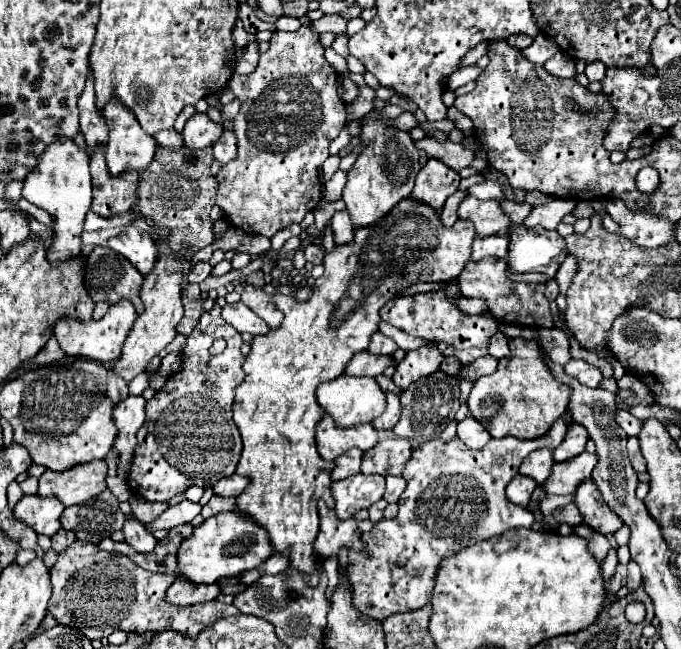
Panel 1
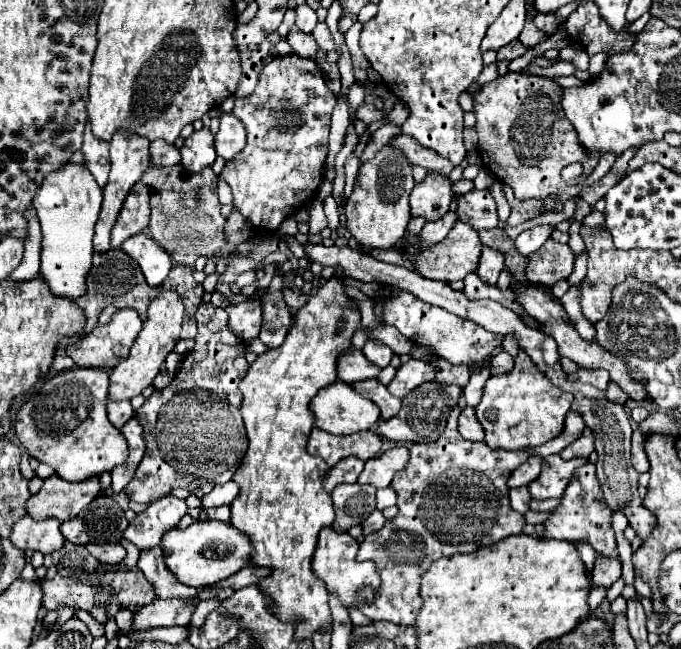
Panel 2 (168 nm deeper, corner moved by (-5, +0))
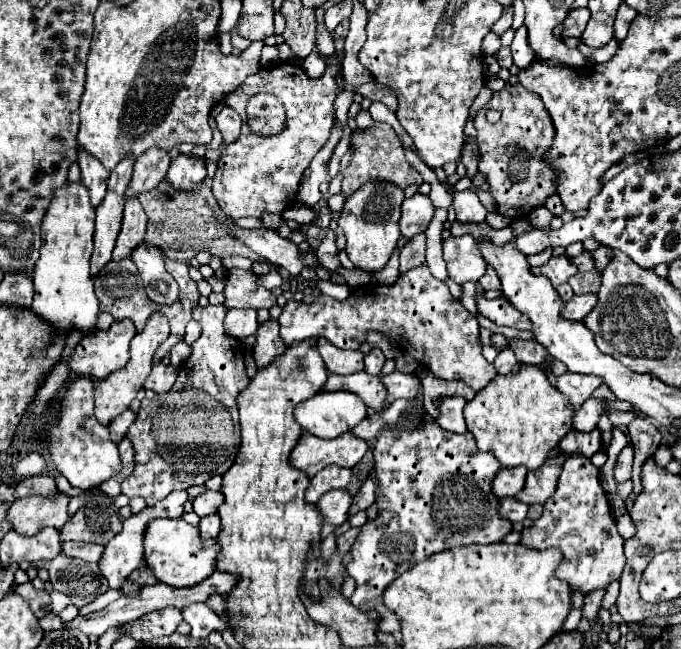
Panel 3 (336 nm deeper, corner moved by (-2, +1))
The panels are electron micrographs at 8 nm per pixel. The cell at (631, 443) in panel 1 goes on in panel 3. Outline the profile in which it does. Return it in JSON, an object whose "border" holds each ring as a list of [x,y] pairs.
{"border":[[[627,444],[627,446],[619,452],[619,458],[617,458],[615,468],[613,468],[613,476],[615,476],[615,482],[617,482],[617,484],[631,480],[631,464],[633,464],[633,446]]]}

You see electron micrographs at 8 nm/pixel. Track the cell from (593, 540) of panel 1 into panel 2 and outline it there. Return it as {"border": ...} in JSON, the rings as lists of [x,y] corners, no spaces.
{"border":[[[600,553],[596,555],[596,563],[592,569],[592,583],[610,587],[618,577],[620,577],[620,559],[618,557],[602,557]]]}

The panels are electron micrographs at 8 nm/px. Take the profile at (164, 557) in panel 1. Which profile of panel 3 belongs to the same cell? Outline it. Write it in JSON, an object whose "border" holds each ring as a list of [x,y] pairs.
{"border":[[[63,542],[61,544],[61,554],[69,558],[79,558],[85,562],[99,562],[103,552],[103,546],[99,544],[75,544],[75,542]]]}

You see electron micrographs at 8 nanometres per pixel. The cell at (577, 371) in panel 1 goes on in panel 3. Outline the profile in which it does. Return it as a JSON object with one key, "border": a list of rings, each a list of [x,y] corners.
{"border":[[[565,372],[555,380],[557,388],[571,398],[571,404],[575,410],[581,408],[581,404],[591,398],[591,394],[603,384],[603,378],[599,376],[587,376],[587,374],[571,374]]]}

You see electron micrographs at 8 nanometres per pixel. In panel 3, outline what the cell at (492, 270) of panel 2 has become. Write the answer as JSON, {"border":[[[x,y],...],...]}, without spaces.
{"border":[[[487,266],[487,272],[485,272],[485,276],[483,276],[479,282],[481,282],[483,290],[501,290],[499,276],[495,276],[495,272],[493,272],[491,266]]]}

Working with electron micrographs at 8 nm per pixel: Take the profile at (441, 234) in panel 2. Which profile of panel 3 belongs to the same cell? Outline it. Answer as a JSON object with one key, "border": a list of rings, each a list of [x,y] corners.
{"border":[[[417,234],[413,236],[405,248],[401,250],[401,266],[399,266],[399,272],[401,274],[407,274],[407,270],[415,268],[415,266],[421,266],[425,262],[425,234]]]}

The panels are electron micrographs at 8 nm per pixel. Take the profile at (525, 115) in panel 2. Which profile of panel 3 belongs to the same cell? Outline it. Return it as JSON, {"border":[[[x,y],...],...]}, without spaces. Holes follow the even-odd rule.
{"border":[[[521,84],[505,86],[495,92],[493,98],[477,112],[477,146],[479,146],[479,172],[489,184],[489,194],[497,202],[497,212],[509,220],[527,216],[533,208],[541,206],[543,200],[555,194],[555,174],[551,164],[543,162],[545,150],[551,146],[555,128],[551,124],[549,112],[543,108],[543,102],[535,92],[525,90]],[[493,108],[501,112],[501,120],[491,124],[485,118],[485,112]]]}

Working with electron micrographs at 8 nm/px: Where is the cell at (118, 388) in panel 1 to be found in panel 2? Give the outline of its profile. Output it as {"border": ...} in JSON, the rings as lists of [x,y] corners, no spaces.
{"border":[[[108,401],[106,409],[108,409],[108,419],[118,429],[122,429],[122,425],[134,415],[134,409],[132,409],[130,401]]]}

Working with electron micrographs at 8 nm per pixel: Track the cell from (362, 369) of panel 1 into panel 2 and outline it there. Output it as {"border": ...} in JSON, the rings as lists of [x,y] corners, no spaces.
{"border":[[[350,349],[338,359],[338,379],[344,383],[358,383],[380,373],[378,365],[372,365],[360,349]]]}

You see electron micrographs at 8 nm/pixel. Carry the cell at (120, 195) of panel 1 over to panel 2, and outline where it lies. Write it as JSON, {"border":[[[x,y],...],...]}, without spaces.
{"border":[[[138,181],[134,189],[130,189],[128,193],[122,205],[122,213],[118,213],[118,221],[112,229],[112,249],[120,249],[124,239],[142,233],[148,227],[148,217],[150,217],[148,199],[150,199],[150,189],[146,189],[146,185]]]}

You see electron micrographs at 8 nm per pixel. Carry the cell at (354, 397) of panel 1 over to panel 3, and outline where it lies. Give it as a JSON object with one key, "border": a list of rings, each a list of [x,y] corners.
{"border":[[[317,392],[305,402],[299,402],[295,408],[295,420],[299,422],[299,426],[317,438],[337,438],[357,426],[365,416],[367,406],[353,392]]]}

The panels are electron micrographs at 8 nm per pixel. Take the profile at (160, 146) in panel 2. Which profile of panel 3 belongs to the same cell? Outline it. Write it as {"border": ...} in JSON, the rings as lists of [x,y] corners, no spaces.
{"border":[[[149,148],[143,156],[139,156],[135,160],[133,178],[127,186],[125,198],[131,198],[131,196],[137,196],[139,192],[149,192],[149,190],[157,188],[157,184],[167,174],[169,162],[171,162],[169,154],[159,148]]]}

